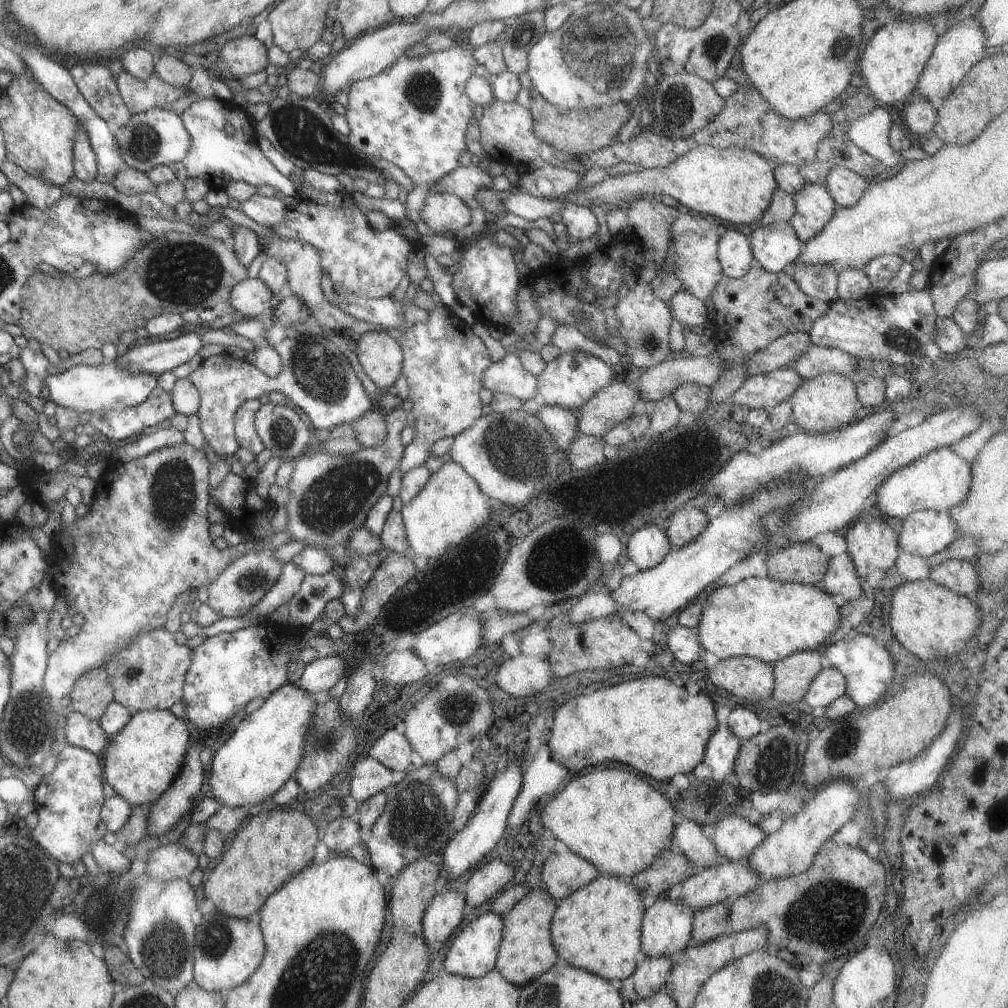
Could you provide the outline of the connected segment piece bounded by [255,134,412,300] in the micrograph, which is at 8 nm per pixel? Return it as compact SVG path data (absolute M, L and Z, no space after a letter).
M256 134L255 140L264 157L295 186L295 192L288 196L293 198L292 208L287 208L273 227L265 225L268 238L277 237L282 241L297 239L312 246L318 254L320 272L327 275L331 288L341 296L351 294L370 300L391 297L397 283L406 274L406 260L412 246L410 242L388 227L381 231L371 229L349 194L342 189L318 192L305 182L304 171L278 153L265 137Z

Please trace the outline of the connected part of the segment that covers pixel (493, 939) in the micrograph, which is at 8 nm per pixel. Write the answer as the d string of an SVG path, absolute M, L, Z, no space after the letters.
M487 911L455 933L455 938L447 948L442 970L452 975L477 978L493 969L502 937L502 919L499 915Z

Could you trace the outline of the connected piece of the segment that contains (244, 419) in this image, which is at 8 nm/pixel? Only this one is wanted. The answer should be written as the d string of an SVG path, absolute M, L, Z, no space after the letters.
M258 399L244 401L235 410L232 421L238 447L247 448L249 452L253 452L253 456L256 456L262 448L262 443L253 428L254 415L259 408L260 404Z

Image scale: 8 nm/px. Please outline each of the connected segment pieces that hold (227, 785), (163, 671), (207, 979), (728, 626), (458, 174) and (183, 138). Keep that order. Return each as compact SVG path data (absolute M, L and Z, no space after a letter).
M321 654L306 664L298 680L271 692L257 708L233 728L206 768L207 790L223 807L250 807L263 802L294 776L303 759L303 742L317 703L311 696L331 688L347 670L347 662L334 654Z
M163 627L135 633L121 647L115 649L101 666L108 676L113 701L128 708L132 713L145 709L168 710L172 704L181 700L184 674L190 665L191 651L187 645L177 644L173 633L165 632Z
M201 899L192 914L194 947L192 980L206 991L226 993L245 982L259 966L264 944L259 925L250 919L238 919L219 912L209 899Z
M748 577L733 585L720 586L705 598L701 616L695 630L697 642L702 650L711 652L718 660L748 656L772 665L774 662L797 651L815 651L835 632L840 621L840 612L828 595L815 585L776 581L769 577Z
M459 165L430 185L428 194L443 193L456 196L463 201L471 200L478 190L492 188L490 178L481 170L480 166Z
M153 108L135 113L114 133L118 153L123 166L146 173L157 165L168 165L183 158L188 150L190 138L180 120L180 116L171 109Z

